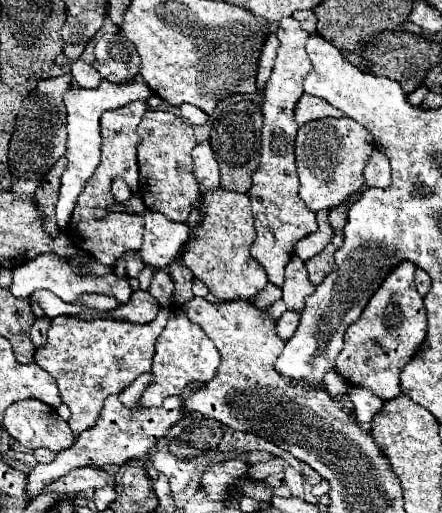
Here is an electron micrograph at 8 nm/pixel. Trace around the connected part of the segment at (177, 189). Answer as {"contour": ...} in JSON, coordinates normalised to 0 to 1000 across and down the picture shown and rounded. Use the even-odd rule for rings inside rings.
{"contour":[[[335,214],[312,246],[321,269],[312,285],[317,386],[330,405],[362,413],[389,433],[421,433],[434,398],[448,390],[448,355],[434,339],[434,288],[443,285],[434,246],[389,218]]]}

